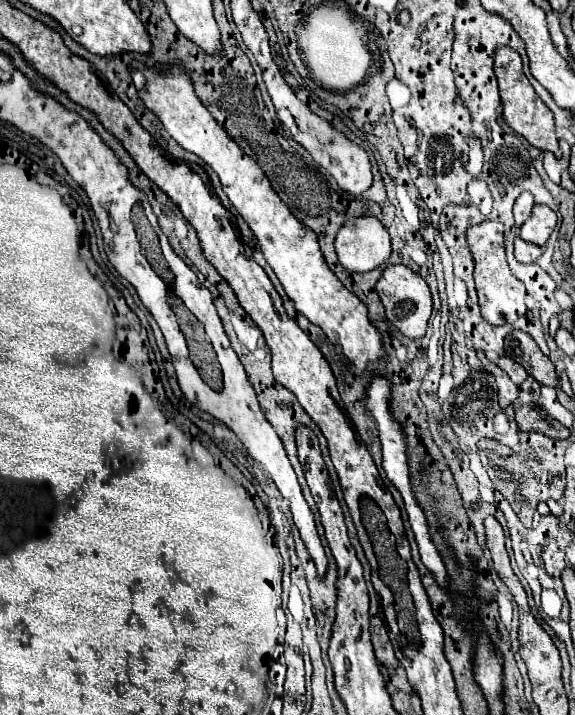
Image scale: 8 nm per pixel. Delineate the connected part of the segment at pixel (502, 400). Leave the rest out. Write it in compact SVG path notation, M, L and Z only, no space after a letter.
M478 350L478 358L480 358L480 362L484 364L484 368L496 378L496 386L498 386L498 404L500 404L500 408L512 406L514 400L516 400L518 394L520 394L520 388L508 378L508 374L506 374L502 368L498 368L494 362L490 362L490 360L484 356L482 350Z

